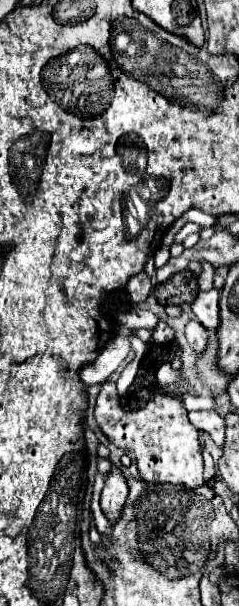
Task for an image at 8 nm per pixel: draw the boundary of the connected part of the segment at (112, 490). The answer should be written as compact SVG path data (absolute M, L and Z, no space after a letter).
M113 466L111 474L105 478L105 486L101 494L101 508L107 520L115 520L115 516L119 516L125 500L127 500L127 482L119 472L119 468Z

